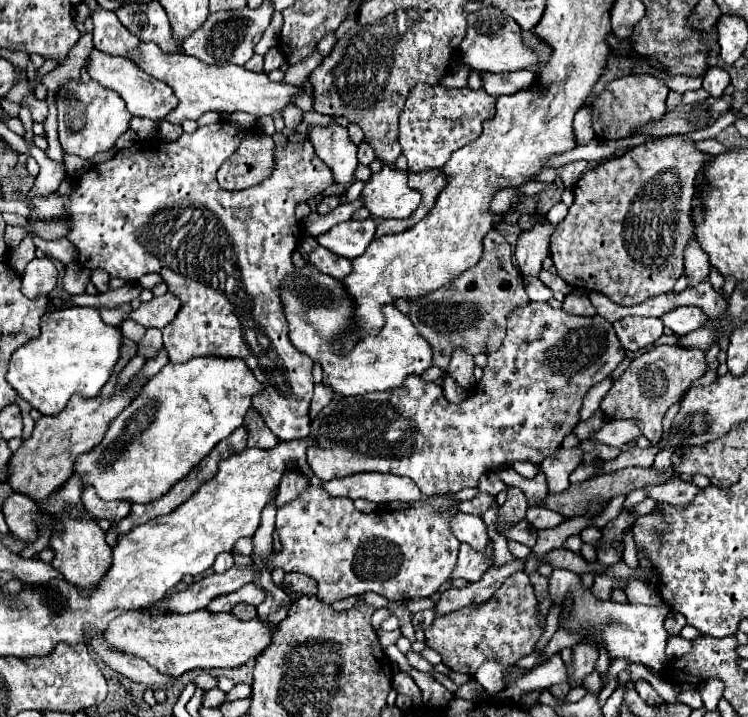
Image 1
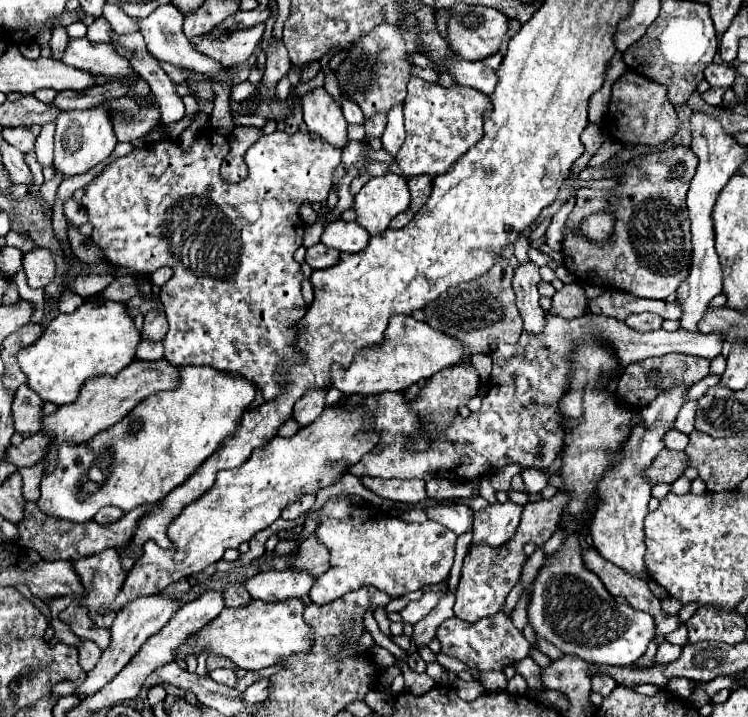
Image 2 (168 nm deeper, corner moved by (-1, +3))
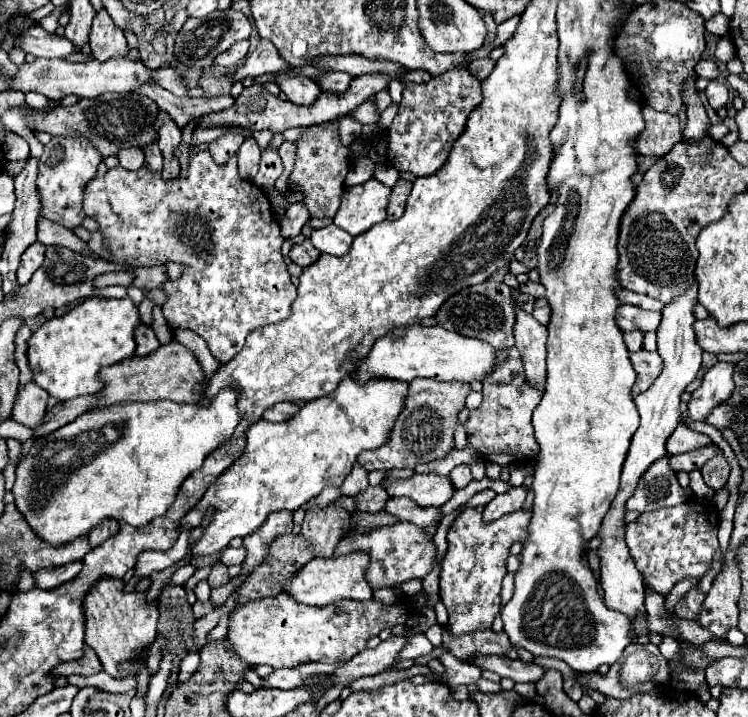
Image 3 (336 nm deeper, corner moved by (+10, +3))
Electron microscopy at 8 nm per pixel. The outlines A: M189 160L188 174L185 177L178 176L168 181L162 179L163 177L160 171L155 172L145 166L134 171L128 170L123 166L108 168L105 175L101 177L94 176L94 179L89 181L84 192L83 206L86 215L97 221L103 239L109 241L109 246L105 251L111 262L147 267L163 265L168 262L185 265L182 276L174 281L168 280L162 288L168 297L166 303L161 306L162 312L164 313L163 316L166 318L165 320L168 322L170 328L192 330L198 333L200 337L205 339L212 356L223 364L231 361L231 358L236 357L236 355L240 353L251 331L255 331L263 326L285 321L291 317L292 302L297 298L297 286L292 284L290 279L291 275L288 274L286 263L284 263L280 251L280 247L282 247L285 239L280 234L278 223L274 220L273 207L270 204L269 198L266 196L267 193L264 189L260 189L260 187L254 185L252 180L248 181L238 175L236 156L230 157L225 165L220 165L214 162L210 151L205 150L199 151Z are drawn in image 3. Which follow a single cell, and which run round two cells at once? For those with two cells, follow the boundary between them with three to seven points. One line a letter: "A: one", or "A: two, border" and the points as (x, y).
A: one

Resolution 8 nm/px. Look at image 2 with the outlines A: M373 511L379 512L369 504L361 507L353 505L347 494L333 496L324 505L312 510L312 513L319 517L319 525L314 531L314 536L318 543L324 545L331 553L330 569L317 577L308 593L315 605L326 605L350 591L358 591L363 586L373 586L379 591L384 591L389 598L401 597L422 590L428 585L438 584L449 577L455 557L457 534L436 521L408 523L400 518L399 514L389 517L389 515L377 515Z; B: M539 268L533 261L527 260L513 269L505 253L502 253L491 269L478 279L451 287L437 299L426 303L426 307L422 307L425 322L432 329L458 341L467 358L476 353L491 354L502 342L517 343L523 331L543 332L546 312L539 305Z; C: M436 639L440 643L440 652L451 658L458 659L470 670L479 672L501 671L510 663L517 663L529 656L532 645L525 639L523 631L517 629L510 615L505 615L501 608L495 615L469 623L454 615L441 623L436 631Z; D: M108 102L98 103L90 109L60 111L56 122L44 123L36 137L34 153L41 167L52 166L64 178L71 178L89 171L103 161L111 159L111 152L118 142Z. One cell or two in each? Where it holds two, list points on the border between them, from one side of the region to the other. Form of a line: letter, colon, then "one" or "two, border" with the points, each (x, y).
A: one
B: two, border (514, 269), (511, 285), (524, 330)
C: one
D: two, border (56, 122), (53, 135), (52, 165)

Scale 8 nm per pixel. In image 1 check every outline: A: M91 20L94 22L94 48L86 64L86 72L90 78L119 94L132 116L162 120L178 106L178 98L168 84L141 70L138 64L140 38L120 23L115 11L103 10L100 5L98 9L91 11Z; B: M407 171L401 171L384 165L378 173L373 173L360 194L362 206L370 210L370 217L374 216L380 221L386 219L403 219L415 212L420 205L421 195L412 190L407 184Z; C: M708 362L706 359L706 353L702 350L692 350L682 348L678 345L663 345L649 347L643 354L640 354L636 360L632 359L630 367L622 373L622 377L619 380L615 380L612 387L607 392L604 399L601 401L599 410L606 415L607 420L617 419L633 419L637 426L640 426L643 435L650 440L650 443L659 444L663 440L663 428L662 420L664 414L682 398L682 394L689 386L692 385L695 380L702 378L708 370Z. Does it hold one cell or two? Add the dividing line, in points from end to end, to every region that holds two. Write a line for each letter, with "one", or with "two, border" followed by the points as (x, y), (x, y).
A: two, border (94, 47), (106, 53), (122, 55), (137, 62)
B: one
C: one

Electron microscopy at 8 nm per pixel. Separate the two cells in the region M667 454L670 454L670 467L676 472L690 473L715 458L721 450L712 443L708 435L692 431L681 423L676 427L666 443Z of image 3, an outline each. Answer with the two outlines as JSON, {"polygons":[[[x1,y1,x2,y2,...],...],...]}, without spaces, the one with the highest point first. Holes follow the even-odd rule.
{"polygons":[[[681,423,676,427,672,435,667,440,667,454,677,455,687,453,690,450,698,449,712,444,711,437,708,435,692,431,688,426,683,426]],[[714,443,693,449,687,453,680,453,672,455,670,457,670,467,676,472,690,473,694,470,699,470,702,466,709,461,709,459,715,458,721,450]]]}

